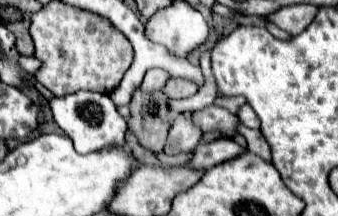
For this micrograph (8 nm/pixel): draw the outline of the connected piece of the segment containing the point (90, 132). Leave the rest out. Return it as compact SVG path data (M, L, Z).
M77 91L65 97L51 97L49 107L53 111L55 123L65 131L65 135L73 141L79 153L103 151L125 145L127 121L117 113L117 107L109 95L93 93L93 91Z

